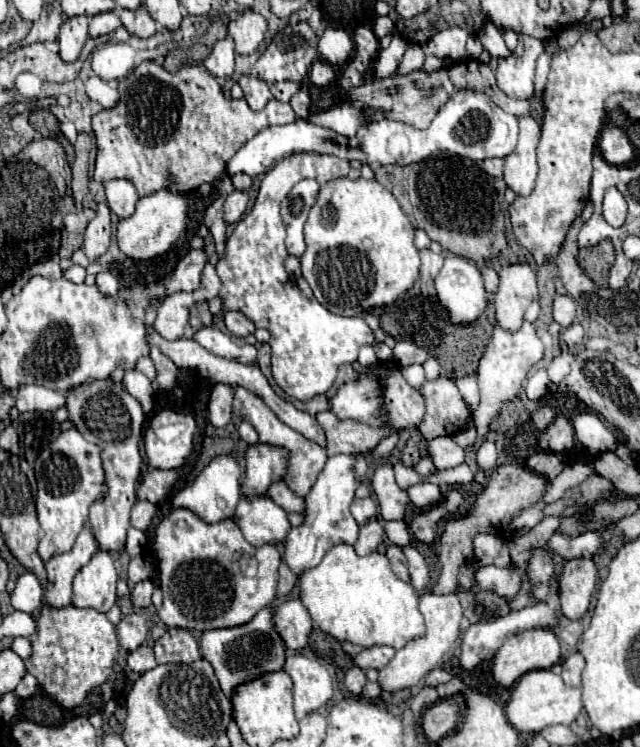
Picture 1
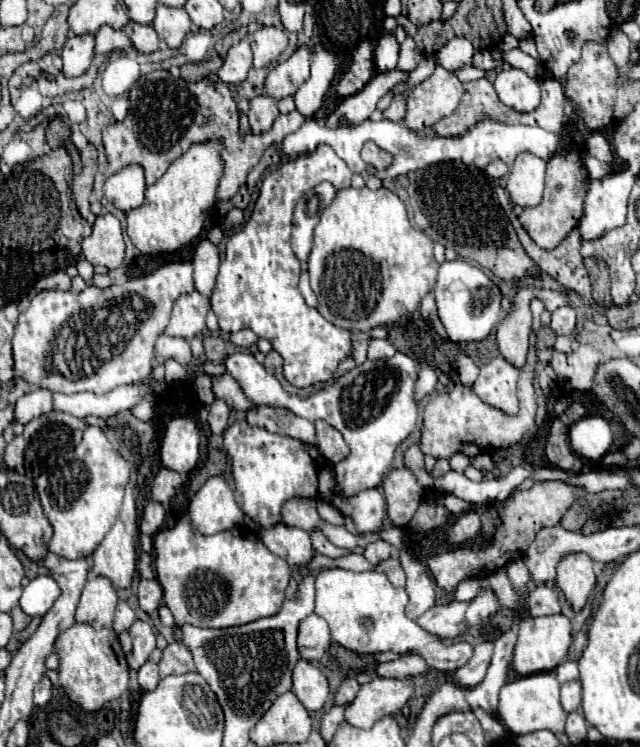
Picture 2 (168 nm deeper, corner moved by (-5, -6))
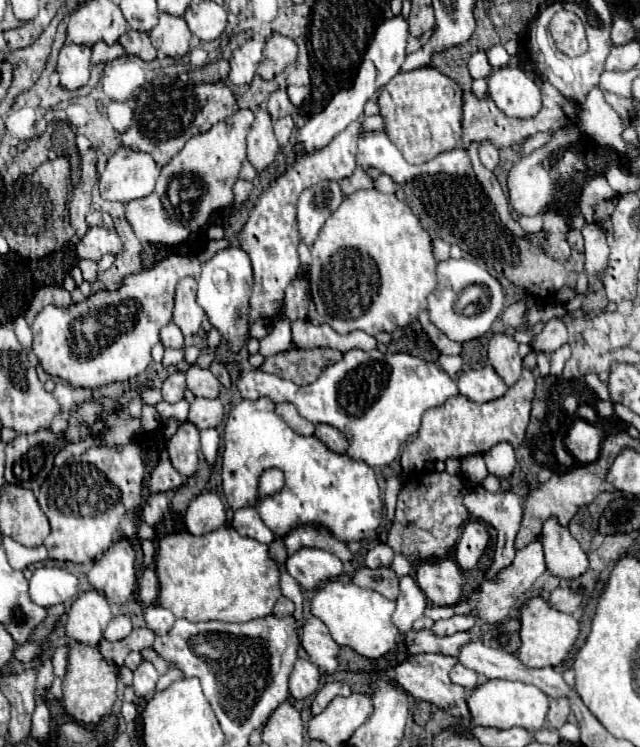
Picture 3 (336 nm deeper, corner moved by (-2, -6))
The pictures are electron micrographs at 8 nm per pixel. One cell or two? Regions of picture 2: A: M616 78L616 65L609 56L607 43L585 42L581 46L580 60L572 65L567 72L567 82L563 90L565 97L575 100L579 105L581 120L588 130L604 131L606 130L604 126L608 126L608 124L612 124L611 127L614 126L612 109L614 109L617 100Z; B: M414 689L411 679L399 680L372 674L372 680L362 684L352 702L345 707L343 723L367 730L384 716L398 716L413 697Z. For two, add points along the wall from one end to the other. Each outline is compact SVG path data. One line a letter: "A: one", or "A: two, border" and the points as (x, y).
A: one
B: one

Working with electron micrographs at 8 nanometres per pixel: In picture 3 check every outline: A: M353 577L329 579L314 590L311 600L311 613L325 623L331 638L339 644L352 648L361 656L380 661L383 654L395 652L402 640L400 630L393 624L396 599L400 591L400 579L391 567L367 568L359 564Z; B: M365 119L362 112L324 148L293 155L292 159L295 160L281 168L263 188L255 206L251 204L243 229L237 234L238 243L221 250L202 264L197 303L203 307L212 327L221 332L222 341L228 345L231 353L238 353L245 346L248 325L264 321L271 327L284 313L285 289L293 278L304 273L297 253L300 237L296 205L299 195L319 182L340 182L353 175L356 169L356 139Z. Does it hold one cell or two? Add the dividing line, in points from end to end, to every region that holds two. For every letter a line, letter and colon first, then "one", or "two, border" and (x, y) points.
A: two, border (348, 579), (358, 585), (370, 587), (395, 601)
B: two, border (236, 244), (247, 254), (252, 271), (252, 284), (247, 307), (248, 324)

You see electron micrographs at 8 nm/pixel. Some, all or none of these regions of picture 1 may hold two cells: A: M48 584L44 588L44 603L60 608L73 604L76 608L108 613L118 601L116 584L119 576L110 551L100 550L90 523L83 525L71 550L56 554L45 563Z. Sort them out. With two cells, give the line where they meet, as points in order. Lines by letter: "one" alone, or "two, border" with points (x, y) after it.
A: two, border (99, 548), (72, 578), (72, 602)

